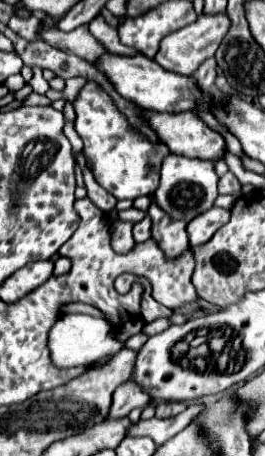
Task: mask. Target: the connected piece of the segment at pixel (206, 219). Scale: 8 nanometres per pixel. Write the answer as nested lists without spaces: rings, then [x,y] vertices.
[[[212,207],[206,213],[202,213],[196,219],[192,219],[188,223],[190,245],[196,247],[196,245],[204,245],[206,241],[210,241],[210,237],[218,231],[218,227],[222,227],[228,219],[230,219],[230,211],[216,209],[216,207]]]

